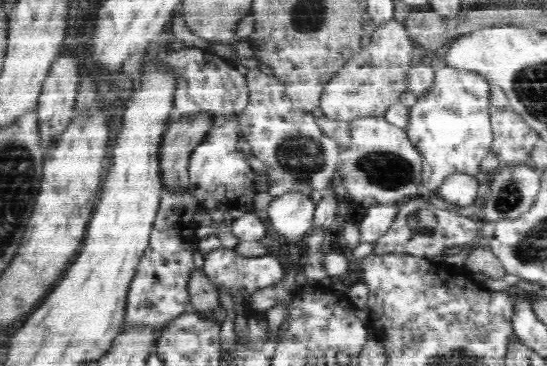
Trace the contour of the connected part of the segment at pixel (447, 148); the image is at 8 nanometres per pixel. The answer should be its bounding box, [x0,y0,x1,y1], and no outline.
[405,67,493,195]

